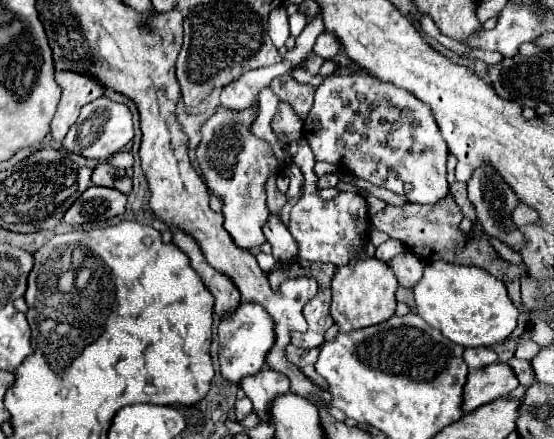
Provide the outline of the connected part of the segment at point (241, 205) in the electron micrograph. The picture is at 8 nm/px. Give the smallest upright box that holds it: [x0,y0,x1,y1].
[196,106,280,250]

